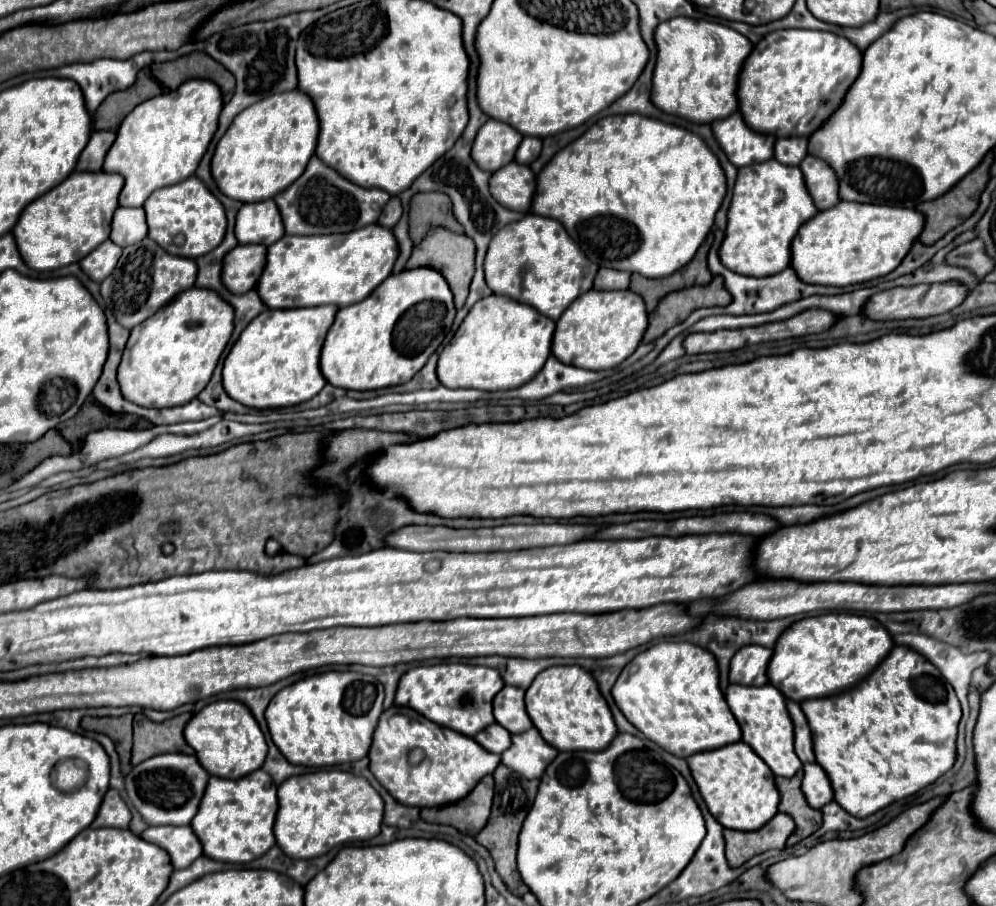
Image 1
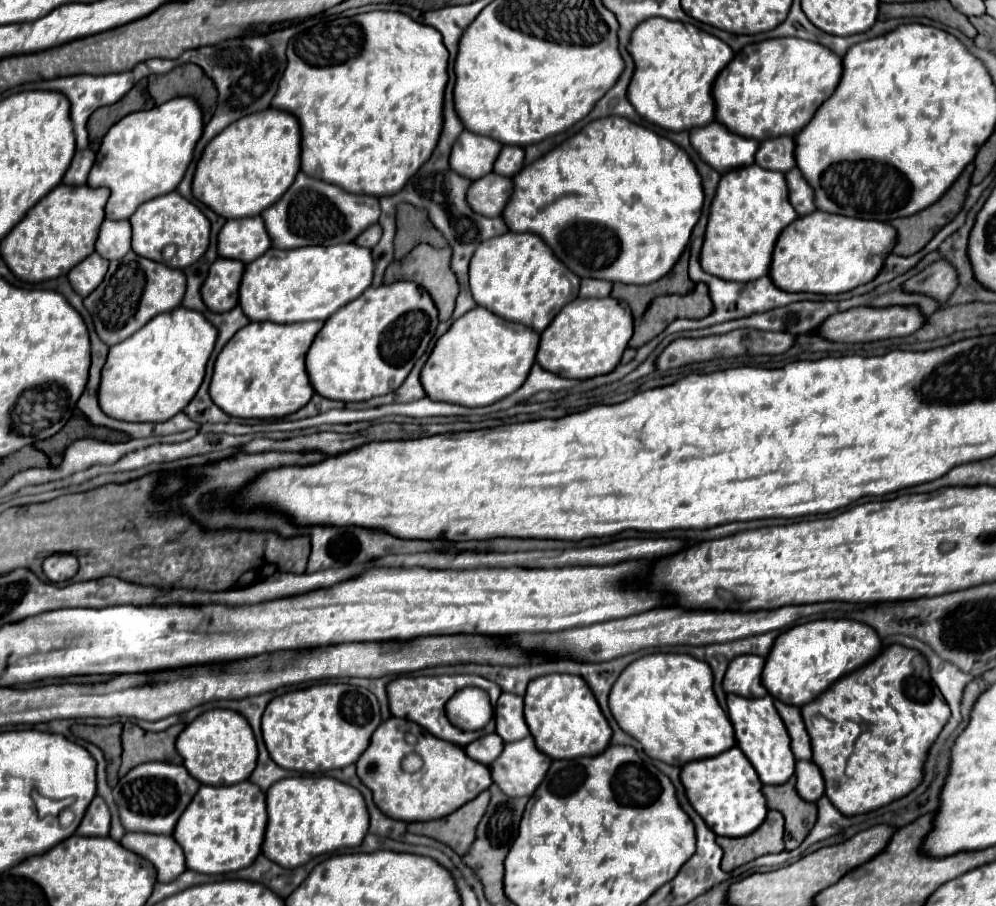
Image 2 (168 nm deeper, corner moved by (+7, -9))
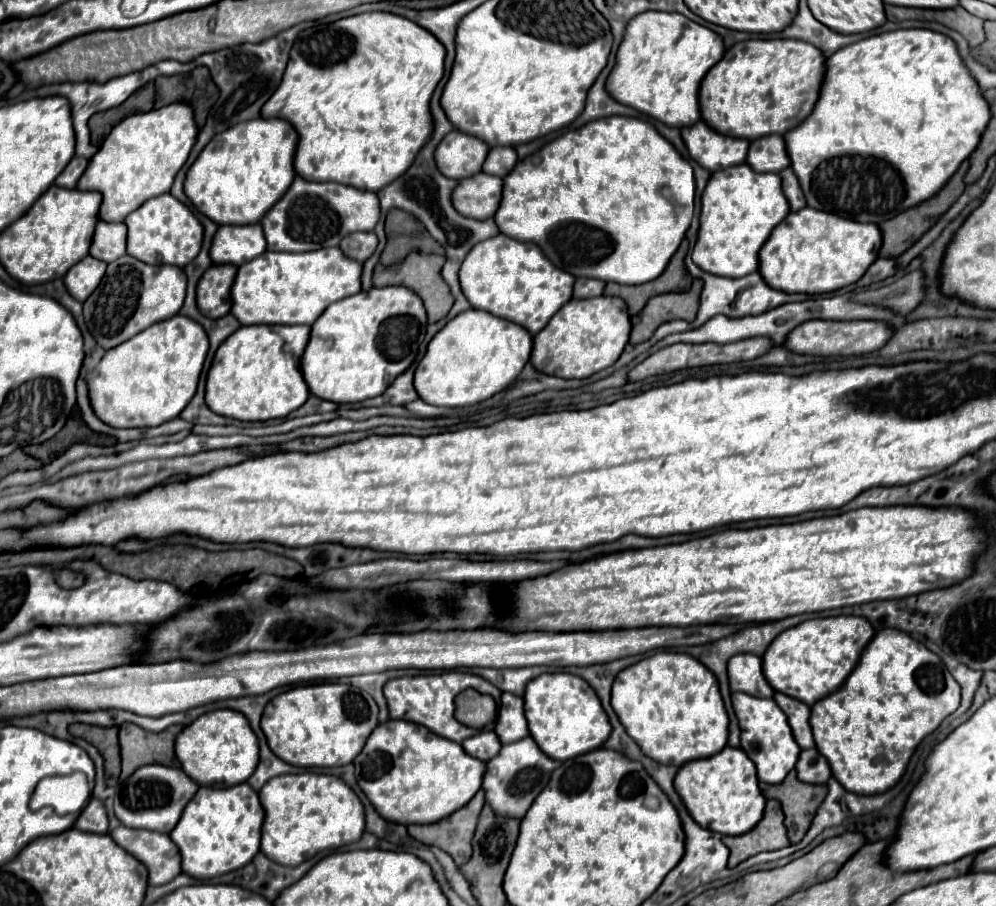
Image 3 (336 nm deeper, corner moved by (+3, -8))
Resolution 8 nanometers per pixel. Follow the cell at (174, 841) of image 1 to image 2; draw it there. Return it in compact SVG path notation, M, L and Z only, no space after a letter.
M126 833L120 845L148 859L156 867L158 881L162 883L174 881L180 873L186 871L186 859L182 855L182 847L178 847L178 841L170 835Z

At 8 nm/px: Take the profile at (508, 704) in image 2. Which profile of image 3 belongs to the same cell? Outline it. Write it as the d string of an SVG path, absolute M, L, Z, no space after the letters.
M502 694L494 732L502 744L510 744L528 736L528 722L524 718L524 700L520 696Z

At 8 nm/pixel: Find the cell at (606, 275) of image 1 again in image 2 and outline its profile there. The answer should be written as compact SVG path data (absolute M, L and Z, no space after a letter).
M582 279L580 297L608 297L612 291L612 283L600 279Z

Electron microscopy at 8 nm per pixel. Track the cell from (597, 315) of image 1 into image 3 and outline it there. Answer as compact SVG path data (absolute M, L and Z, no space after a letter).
M598 296L586 300L570 300L554 318L534 336L530 364L548 376L588 378L612 366L622 354L630 336L630 316L622 298Z

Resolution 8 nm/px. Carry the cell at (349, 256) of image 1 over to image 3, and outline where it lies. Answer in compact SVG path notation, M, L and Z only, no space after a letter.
M340 248L302 254L264 252L238 266L232 286L232 314L244 326L250 324L314 324L332 304L362 290L362 264L344 256Z

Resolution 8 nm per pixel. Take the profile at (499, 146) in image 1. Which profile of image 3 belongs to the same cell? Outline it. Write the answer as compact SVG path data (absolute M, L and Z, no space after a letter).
M452 130L436 146L434 160L438 162L438 170L442 170L446 178L462 180L482 170L486 154L486 142L482 142L480 138L470 138L470 134Z

